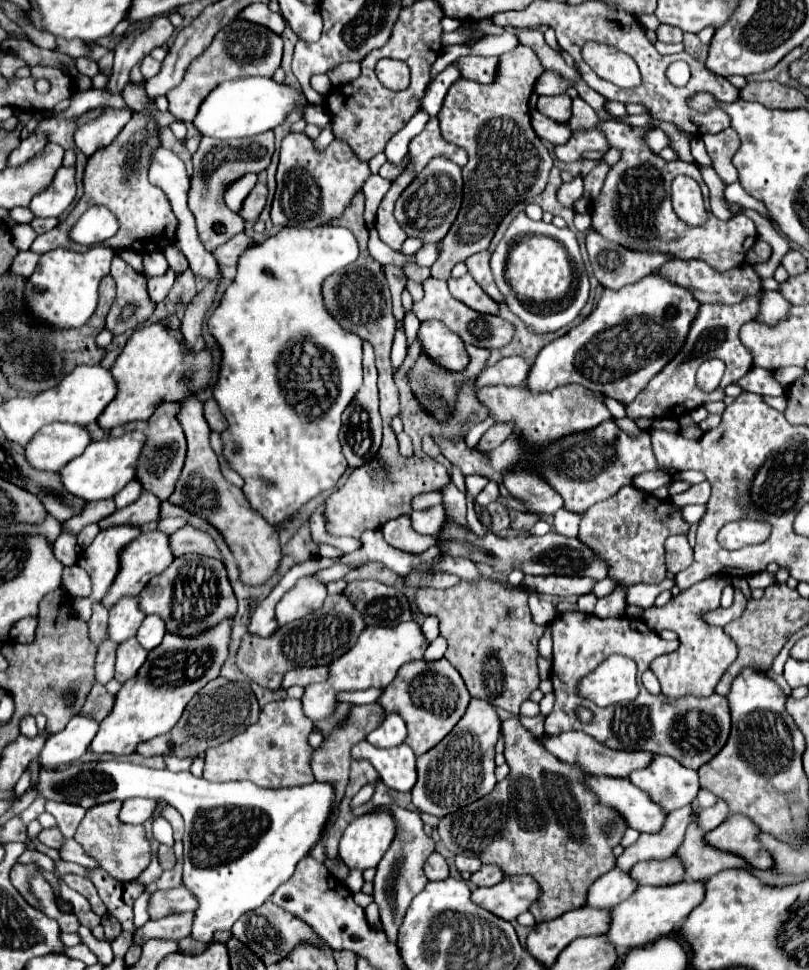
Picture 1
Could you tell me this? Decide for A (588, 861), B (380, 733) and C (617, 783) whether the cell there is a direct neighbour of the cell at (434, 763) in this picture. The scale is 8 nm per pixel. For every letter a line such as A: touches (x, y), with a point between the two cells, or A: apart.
A: touches (470, 803)
B: apart
C: apart

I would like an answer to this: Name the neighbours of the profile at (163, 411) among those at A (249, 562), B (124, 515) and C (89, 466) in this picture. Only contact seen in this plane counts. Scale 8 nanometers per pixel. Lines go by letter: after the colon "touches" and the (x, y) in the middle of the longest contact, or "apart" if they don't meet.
A: touches (186, 449)
B: touches (153, 493)
C: touches (142, 449)

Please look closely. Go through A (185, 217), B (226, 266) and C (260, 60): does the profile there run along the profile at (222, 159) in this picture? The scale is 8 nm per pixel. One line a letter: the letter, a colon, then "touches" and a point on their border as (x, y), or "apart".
A: touches (190, 210)
B: touches (229, 240)
C: apart

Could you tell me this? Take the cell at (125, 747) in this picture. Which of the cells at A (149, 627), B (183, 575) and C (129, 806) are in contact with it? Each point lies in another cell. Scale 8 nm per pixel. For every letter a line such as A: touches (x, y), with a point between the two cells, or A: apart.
A: touches (159, 644)
B: touches (201, 632)
C: apart

